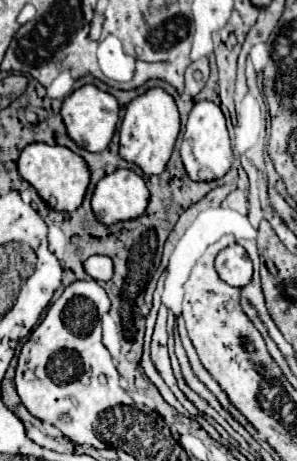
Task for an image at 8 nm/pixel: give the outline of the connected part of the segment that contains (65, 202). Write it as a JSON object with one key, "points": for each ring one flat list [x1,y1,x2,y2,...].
{"points":[[33,142,23,148,17,166,19,166,19,174,37,188,39,196,51,208,63,210,63,212,73,212,81,206,85,190,89,186,91,172,89,172,87,162,79,154,69,150,67,146,49,146,45,142]]}

